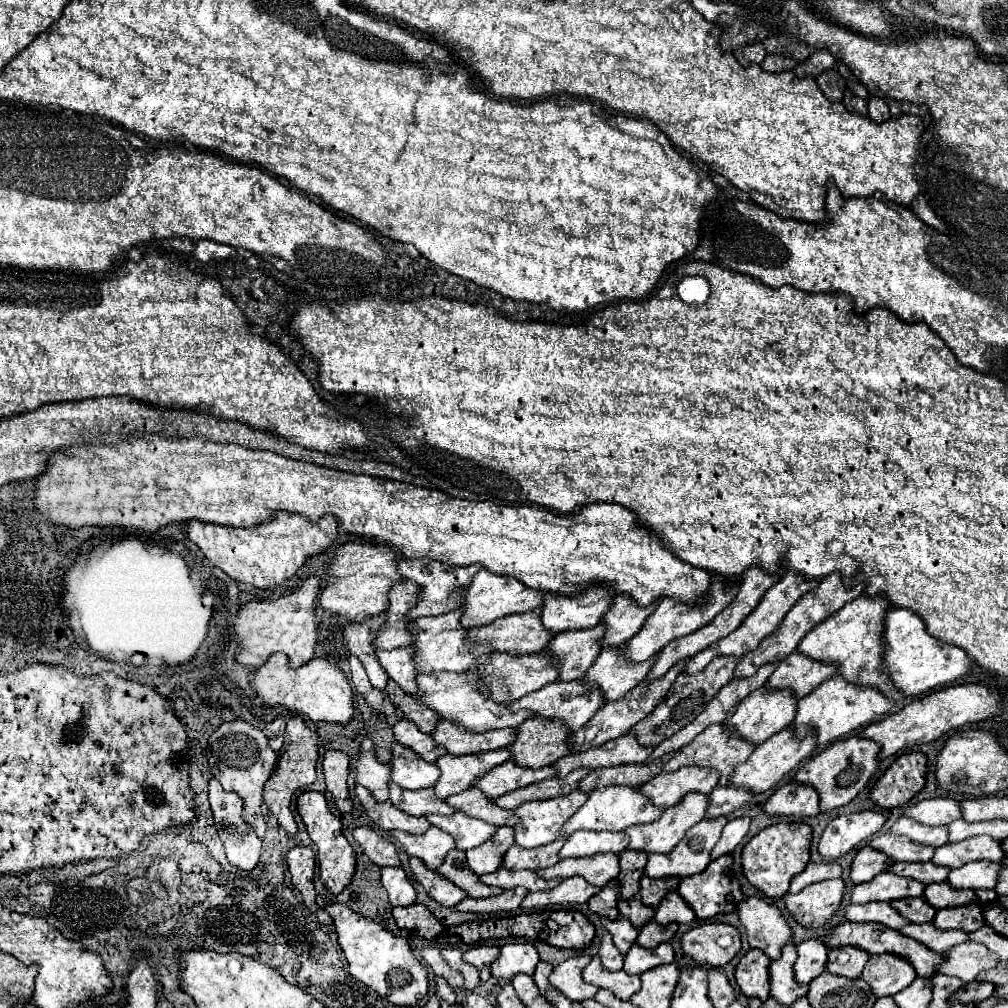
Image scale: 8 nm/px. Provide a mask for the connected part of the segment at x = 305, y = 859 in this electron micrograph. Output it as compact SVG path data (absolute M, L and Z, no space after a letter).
M294 846L288 852L288 868L292 874L292 884L296 886L310 884L310 872L314 872L314 866L316 866L316 860L314 860L312 848Z

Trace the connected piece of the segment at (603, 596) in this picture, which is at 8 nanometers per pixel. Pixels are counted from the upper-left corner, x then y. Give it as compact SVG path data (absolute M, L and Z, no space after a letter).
M596 584L596 588L588 588L584 596L552 596L544 594L542 606L542 624L554 634L566 630L594 628L600 622L600 616L608 612L608 604L612 604L614 596L604 592Z

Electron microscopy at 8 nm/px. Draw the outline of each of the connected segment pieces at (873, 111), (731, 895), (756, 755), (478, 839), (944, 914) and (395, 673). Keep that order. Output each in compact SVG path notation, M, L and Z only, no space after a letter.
M870 96L870 98L868 98L868 116L870 116L874 122L884 122L884 120L888 120L888 118L890 118L890 112L888 112L886 100L876 98L876 96Z
M726 854L712 860L702 874L684 878L678 892L692 906L698 918L712 918L716 914L734 912L736 904L744 900L738 882L732 882L728 870L732 866L732 856Z
M792 726L780 730L776 736L768 738L764 744L756 746L752 756L744 762L738 764L734 774L732 774L732 784L734 786L746 786L754 794L762 794L776 786L788 772L792 772L804 758L808 758L816 748L816 736L806 736L804 740L796 740L796 732L792 732Z
M454 812L452 816L426 814L426 820L432 826L448 832L456 840L456 848L460 848L460 850L476 848L496 834L496 826L492 826L484 820L472 818L464 812Z
M966 904L966 906L938 910L932 924L936 924L936 928L940 930L964 930L964 932L980 930L984 926L982 906Z
M412 646L396 650L376 650L376 656L388 676L400 684L400 688L412 696L418 696L416 668L412 668Z

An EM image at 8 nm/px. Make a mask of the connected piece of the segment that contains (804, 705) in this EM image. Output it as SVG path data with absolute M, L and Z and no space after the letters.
M832 676L824 684L820 684L814 692L798 700L798 712L794 720L794 728L798 736L806 736L810 730L818 732L818 744L826 746L848 732L860 730L866 724L872 724L884 718L892 710L894 702L888 700L882 692L874 688L856 688L856 684L848 684L848 680L840 680L840 676Z

